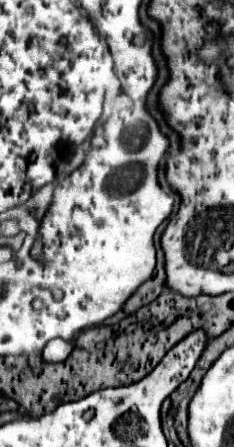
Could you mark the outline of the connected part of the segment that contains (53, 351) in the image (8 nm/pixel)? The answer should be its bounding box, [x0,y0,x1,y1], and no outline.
[42,340,72,364]

